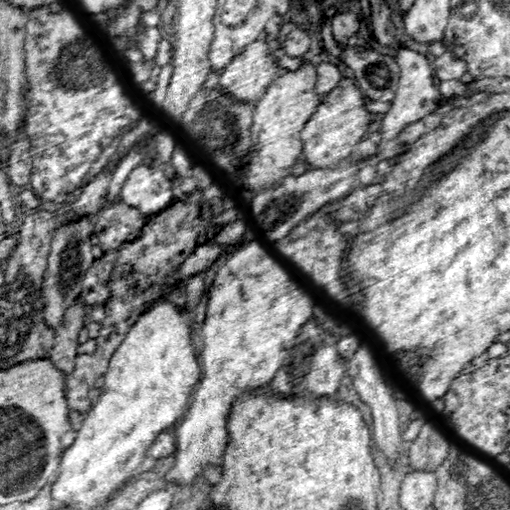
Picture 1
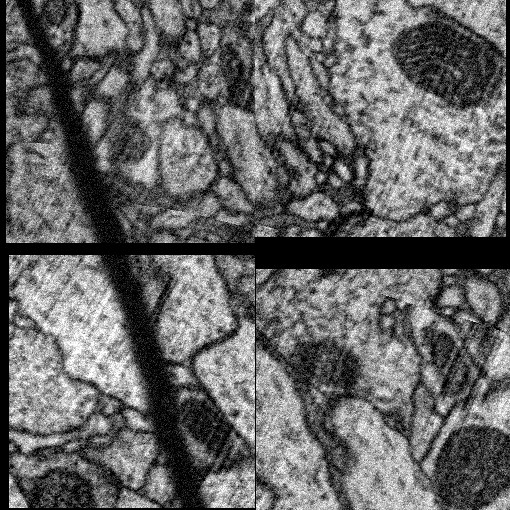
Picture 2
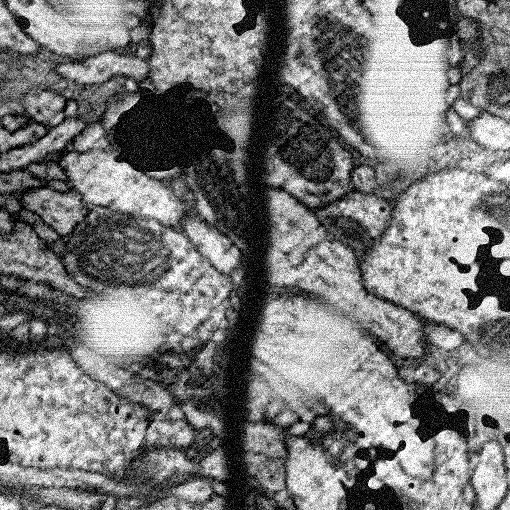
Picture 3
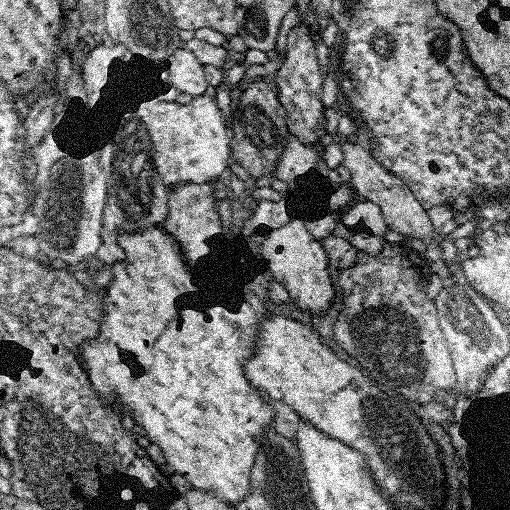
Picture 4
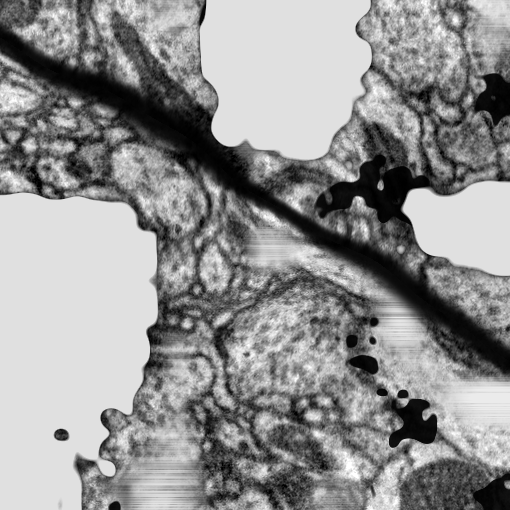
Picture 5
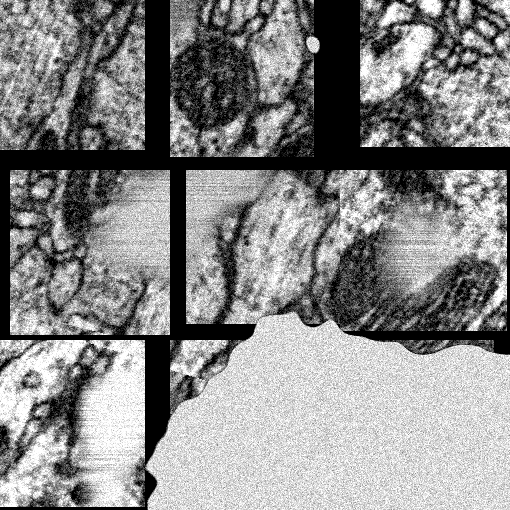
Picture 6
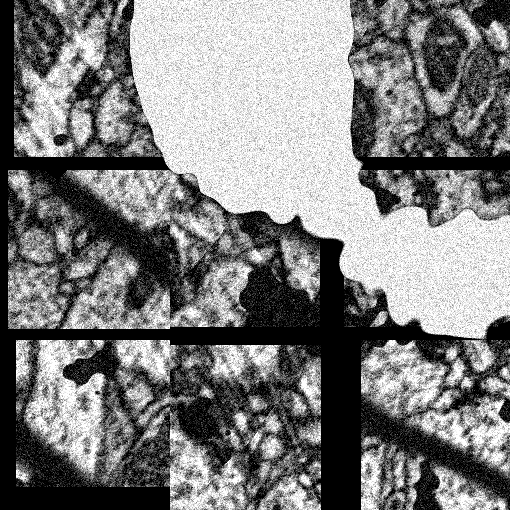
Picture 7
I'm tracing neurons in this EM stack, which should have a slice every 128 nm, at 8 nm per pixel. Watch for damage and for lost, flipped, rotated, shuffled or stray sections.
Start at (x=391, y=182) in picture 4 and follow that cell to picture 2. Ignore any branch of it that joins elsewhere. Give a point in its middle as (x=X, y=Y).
(x=325, y=125)

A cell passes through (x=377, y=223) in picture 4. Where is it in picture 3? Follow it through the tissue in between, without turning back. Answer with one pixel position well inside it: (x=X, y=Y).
(x=219, y=250)

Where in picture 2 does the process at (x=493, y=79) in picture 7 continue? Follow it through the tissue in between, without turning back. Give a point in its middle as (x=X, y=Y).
(x=487, y=305)

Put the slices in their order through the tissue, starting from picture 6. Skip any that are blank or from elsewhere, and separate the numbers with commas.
6, 3, 1, 5, 2, 7, 4

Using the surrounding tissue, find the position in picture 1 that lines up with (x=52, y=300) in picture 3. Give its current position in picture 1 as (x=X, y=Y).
(x=164, y=72)

